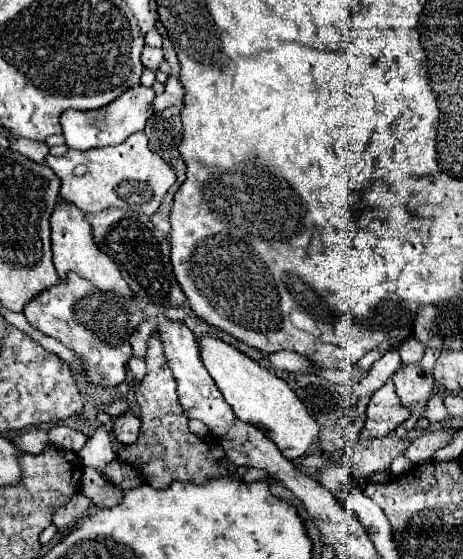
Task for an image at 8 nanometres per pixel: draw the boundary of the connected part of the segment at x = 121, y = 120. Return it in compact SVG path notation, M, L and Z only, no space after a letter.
M137 85L129 89L125 95L117 97L117 101L113 101L111 105L105 105L105 109L95 109L95 111L67 109L65 113L61 113L61 127L67 147L77 151L87 151L95 147L117 145L125 141L131 133L143 131L145 121L153 115L153 99L155 99L155 91L151 87Z

